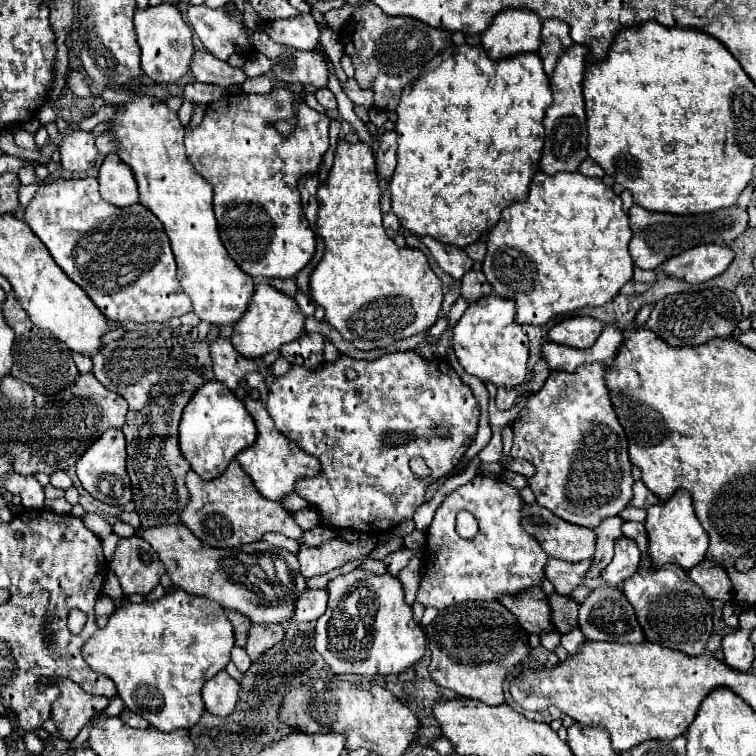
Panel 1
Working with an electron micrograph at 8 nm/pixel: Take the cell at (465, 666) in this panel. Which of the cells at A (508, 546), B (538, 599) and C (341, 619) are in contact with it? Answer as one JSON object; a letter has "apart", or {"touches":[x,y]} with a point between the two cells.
{"A":{"touches":[469,600]},"B":{"touches":[514,616]},"C":{"touches":[425,635]}}

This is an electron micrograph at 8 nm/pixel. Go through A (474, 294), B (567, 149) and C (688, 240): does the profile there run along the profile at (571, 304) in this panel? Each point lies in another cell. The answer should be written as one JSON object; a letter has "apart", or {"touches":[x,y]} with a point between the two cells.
{"A":{"touches":[487,280]},"B":{"touches":[557,173]},"C":{"touches":[629,240]}}

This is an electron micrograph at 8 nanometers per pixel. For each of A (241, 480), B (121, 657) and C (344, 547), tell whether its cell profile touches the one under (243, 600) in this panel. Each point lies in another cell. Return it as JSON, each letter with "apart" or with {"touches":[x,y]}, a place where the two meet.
{"A":{"touches":[200,539]},"B":{"touches":[200,596]},"C":{"touches":[299,567]}}

